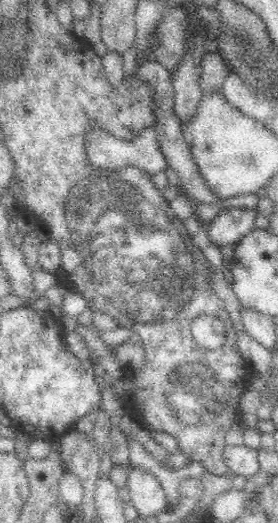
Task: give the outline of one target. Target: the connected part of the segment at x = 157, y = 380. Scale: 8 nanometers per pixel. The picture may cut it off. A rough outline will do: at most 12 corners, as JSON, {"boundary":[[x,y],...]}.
{"boundary":[[196,245],[180,320],[126,316],[144,366],[125,414],[229,476],[225,437],[256,372],[237,338],[198,347],[188,316],[229,316]]}

